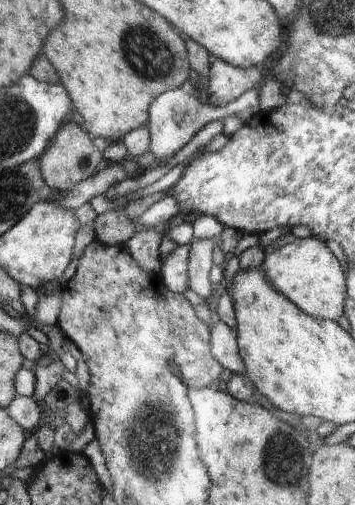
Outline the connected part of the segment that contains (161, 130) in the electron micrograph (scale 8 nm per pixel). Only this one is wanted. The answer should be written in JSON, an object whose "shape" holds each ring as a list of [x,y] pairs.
{"shape":[[[188,85],[171,89],[161,93],[148,110],[147,127],[150,130],[149,150],[157,158],[156,160],[169,159],[174,152],[178,152],[203,126],[213,120],[223,121],[227,117],[237,115],[244,122],[260,111],[258,106],[259,89],[245,91],[237,100],[229,103],[210,104],[201,102],[196,92]]]}

